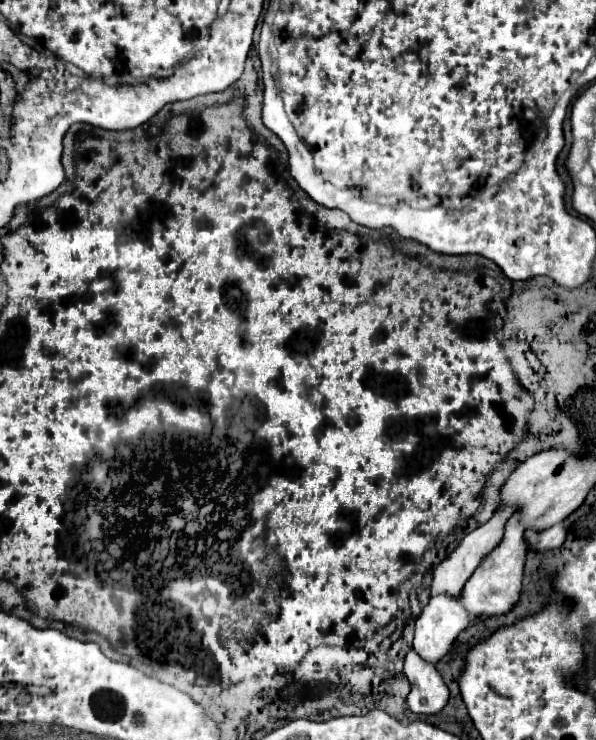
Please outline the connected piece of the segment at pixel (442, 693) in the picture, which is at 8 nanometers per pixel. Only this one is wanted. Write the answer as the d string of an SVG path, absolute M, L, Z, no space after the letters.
M408 651L404 657L404 673L412 685L408 693L408 709L418 715L438 713L448 703L448 687L444 685L436 667L424 661L416 651Z

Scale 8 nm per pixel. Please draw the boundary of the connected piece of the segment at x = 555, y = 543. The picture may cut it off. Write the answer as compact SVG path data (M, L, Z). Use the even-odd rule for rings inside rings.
M556 523L550 529L544 529L544 531L530 529L530 533L526 533L526 539L528 539L530 549L534 549L534 551L556 549L566 539L566 527L564 527L564 523Z

